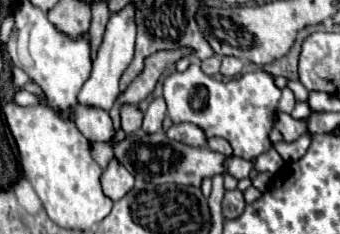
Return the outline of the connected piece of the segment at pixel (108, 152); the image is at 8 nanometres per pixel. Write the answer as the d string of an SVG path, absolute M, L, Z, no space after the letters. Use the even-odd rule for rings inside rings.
M93 143L93 145L91 145L91 155L93 155L93 159L99 163L101 169L107 169L109 161L113 159L113 149L105 149L105 145Z

